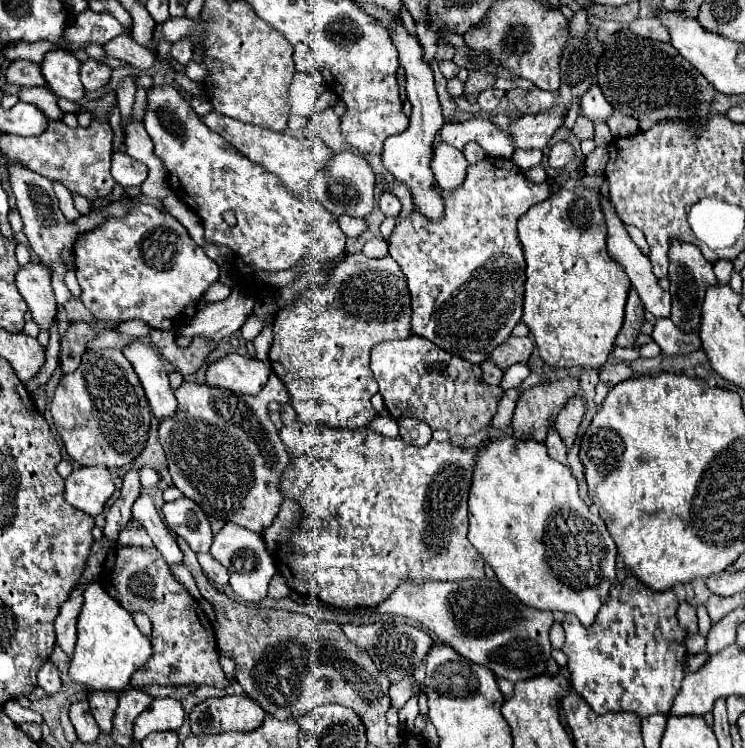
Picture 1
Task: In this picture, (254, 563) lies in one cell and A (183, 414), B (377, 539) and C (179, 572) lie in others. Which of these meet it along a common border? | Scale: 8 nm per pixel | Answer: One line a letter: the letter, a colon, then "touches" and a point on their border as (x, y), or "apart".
A: touches (243, 526)
B: touches (274, 564)
C: apart

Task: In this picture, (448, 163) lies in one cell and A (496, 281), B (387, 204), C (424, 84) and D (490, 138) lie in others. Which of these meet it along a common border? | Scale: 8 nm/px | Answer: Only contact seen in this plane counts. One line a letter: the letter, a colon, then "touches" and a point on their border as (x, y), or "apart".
A: touches (459, 186)
B: apart
C: touches (431, 167)
D: touches (451, 145)

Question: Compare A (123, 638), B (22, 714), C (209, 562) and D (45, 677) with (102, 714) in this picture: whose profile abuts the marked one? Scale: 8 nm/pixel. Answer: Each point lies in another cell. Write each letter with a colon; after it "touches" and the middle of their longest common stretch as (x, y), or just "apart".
A: touches (104, 690)
B: apart
C: apart
D: apart

